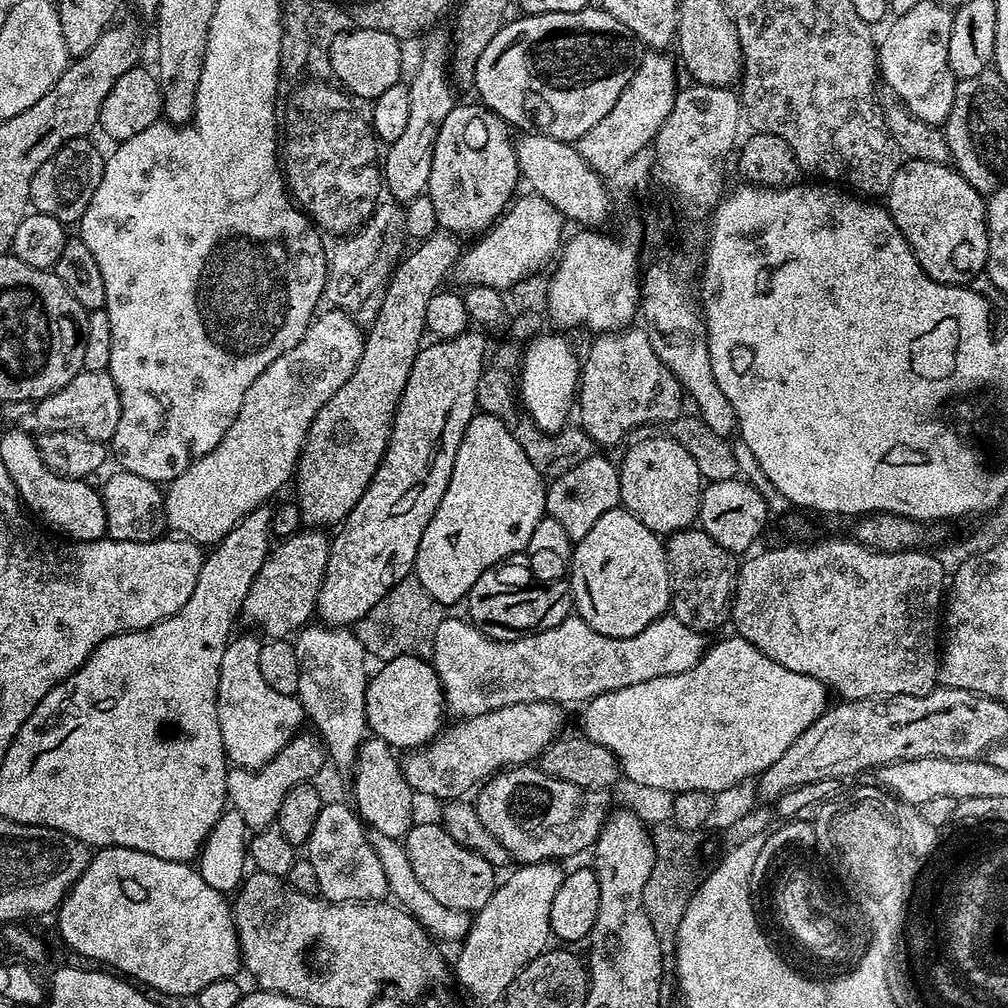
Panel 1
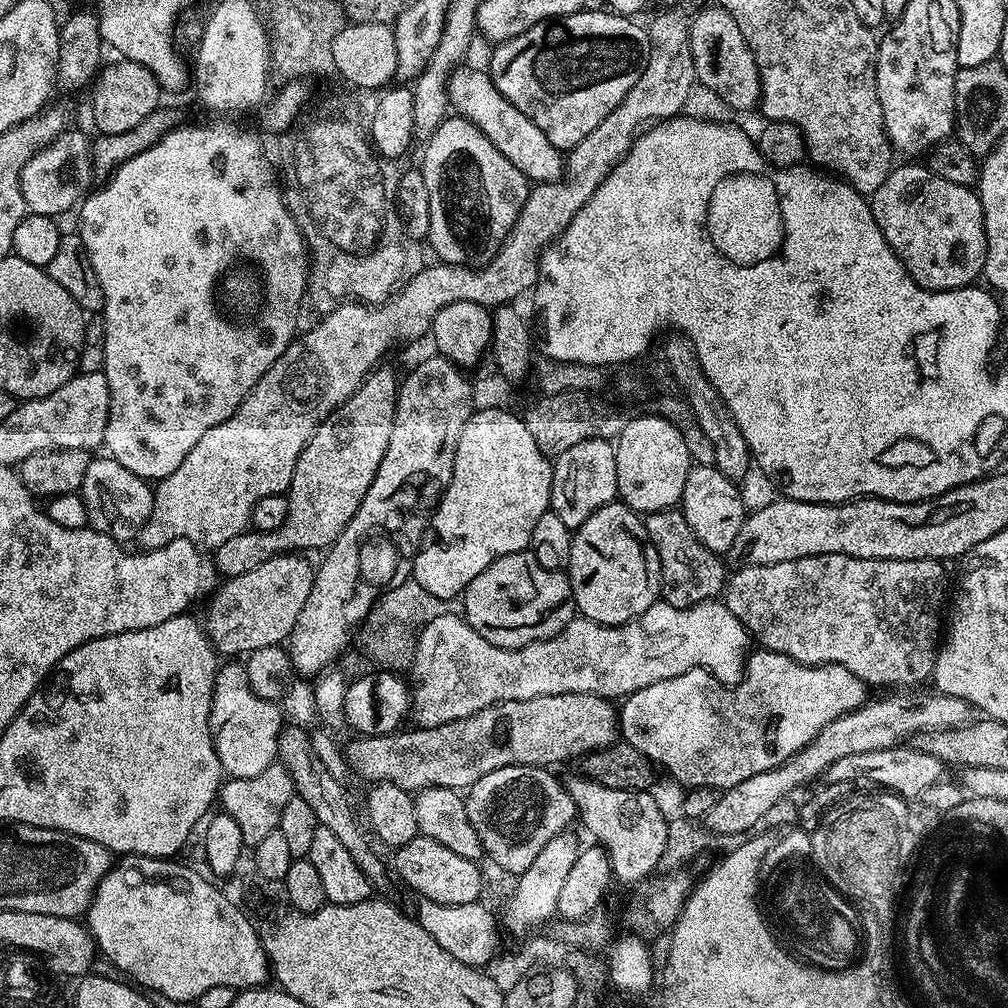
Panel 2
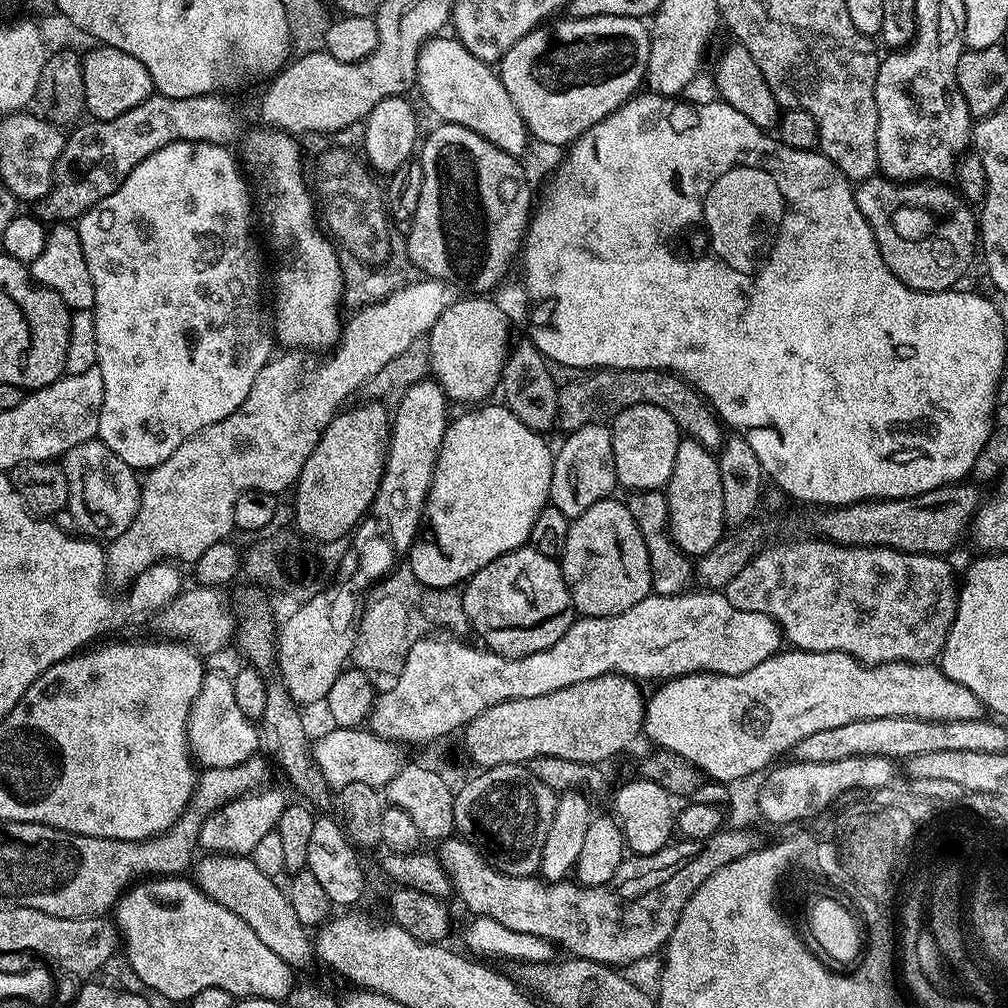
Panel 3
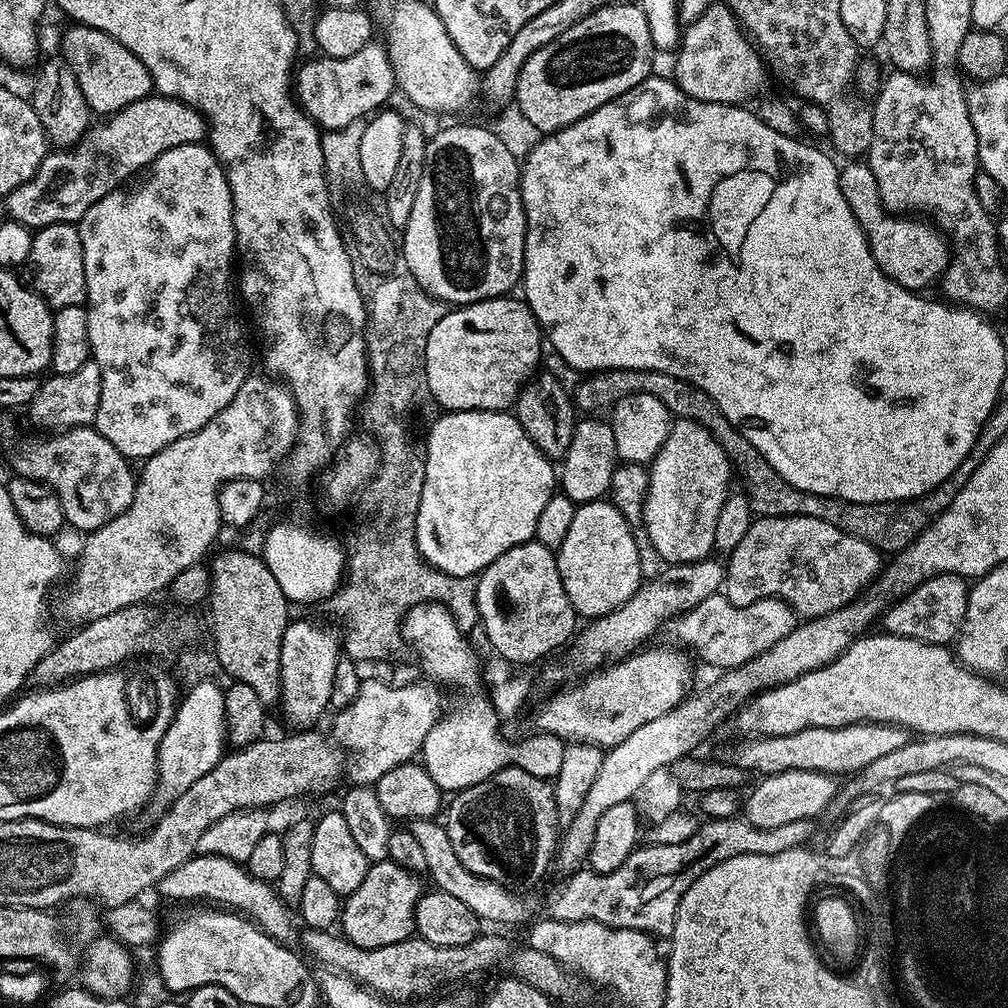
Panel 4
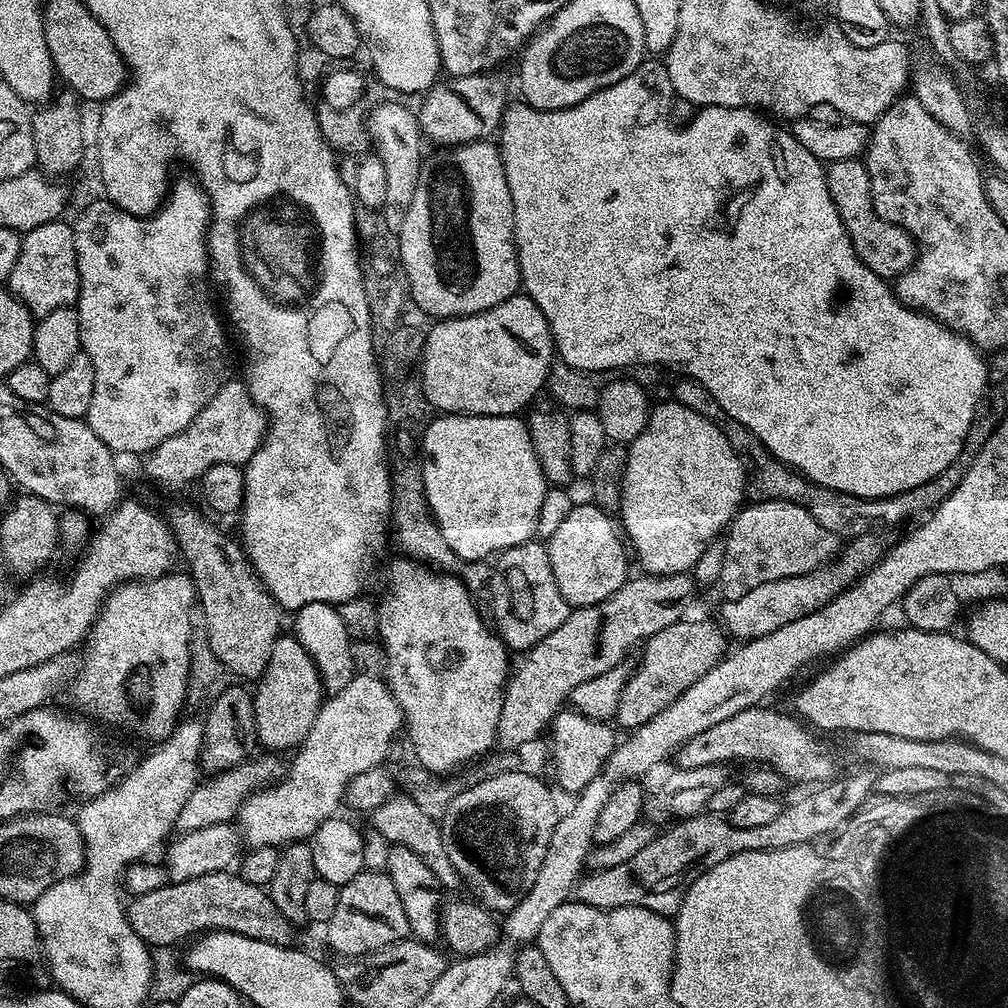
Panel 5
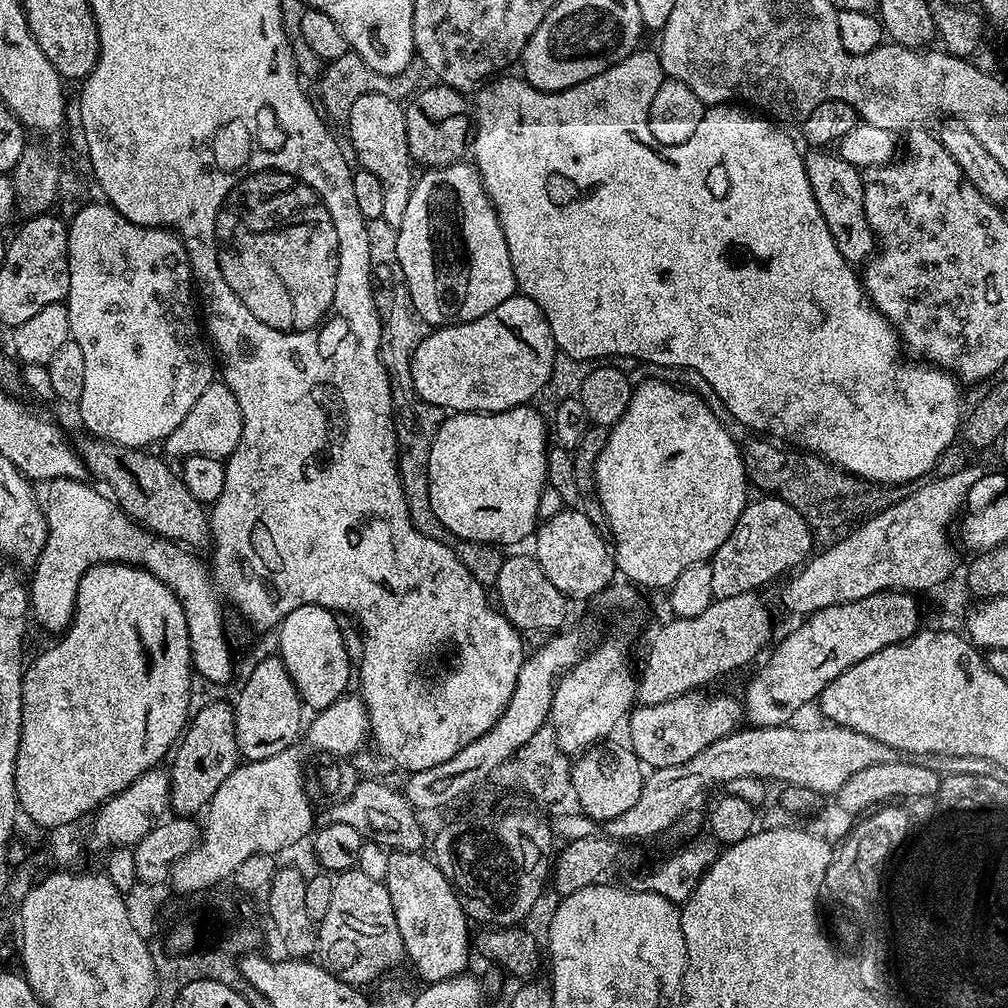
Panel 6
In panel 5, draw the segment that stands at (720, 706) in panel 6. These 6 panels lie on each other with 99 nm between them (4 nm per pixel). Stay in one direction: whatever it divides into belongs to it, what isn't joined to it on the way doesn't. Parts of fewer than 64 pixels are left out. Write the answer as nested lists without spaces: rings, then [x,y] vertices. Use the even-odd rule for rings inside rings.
[[[757,706],[755,708],[747,708],[742,710],[742,714],[734,714],[734,718],[726,718],[726,722],[718,722],[718,726],[710,726],[710,730],[702,730],[702,734],[694,734],[694,738],[690,738],[680,748],[677,748],[674,753],[674,762],[676,768],[693,768],[694,766],[710,766],[711,764],[722,764],[725,766],[731,765],[731,760],[752,760],[748,762],[755,762],[760,766],[767,766],[773,768],[775,772],[780,772],[789,781],[792,780],[796,784],[808,784],[804,786],[819,786],[822,784],[828,784],[831,780],[837,779],[838,771],[836,772],[836,752],[827,744],[824,739],[821,738],[811,727],[805,726],[795,715],[789,714],[787,716],[784,712],[775,712],[774,709],[768,708],[769,706]]]

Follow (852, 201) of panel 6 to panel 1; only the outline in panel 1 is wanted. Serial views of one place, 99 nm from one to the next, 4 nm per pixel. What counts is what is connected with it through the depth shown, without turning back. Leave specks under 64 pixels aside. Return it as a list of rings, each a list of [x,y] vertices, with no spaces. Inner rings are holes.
[[[905,159],[888,187],[886,207],[932,280],[964,286],[987,269],[988,206],[982,193],[955,167]]]

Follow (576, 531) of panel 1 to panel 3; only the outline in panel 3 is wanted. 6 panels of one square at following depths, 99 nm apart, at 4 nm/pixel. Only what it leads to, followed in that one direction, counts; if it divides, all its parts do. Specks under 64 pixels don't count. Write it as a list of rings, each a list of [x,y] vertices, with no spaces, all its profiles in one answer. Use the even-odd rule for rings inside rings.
[[[607,423],[582,426],[569,431],[564,436],[560,449],[557,447],[552,461],[550,478],[551,507],[562,510],[570,518],[575,518],[590,510],[594,502],[607,500],[617,491],[614,470],[614,442],[612,429]]]

